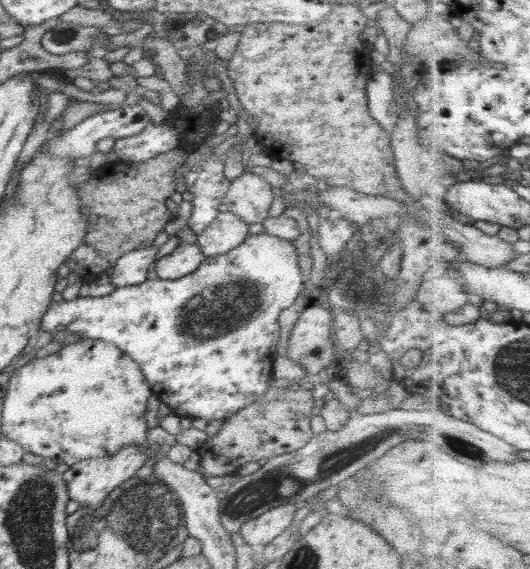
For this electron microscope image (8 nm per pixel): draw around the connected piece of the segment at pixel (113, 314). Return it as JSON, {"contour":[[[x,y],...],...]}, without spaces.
{"contour":[[[249,233],[245,240],[243,240],[243,243],[231,249],[229,253],[206,257],[193,273],[185,277],[179,277],[179,279],[175,280],[163,280],[159,278],[153,280],[147,279],[139,285],[117,287],[105,296],[77,297],[73,300],[64,300],[62,302],[53,301],[41,319],[39,332],[50,331],[51,333],[57,334],[57,336],[62,332],[75,332],[81,334],[83,338],[103,340],[107,343],[112,343],[139,364],[139,368],[141,368],[145,379],[151,386],[152,394],[154,394],[159,401],[167,404],[173,414],[190,419],[204,419],[208,423],[216,420],[225,421],[241,409],[256,404],[258,399],[267,392],[267,389],[273,386],[271,370],[274,358],[277,356],[276,347],[280,339],[280,323],[278,322],[278,317],[284,309],[293,305],[293,302],[295,302],[302,289],[304,280],[300,271],[297,252],[292,242],[285,241],[285,239],[275,237],[275,235],[269,233]]]}

